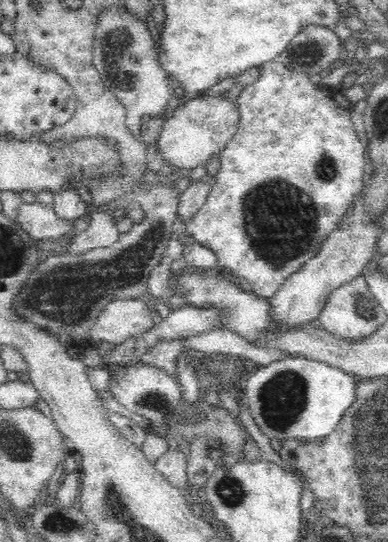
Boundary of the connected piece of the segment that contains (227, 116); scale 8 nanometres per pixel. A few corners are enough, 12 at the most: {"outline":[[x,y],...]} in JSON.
{"outline":[[190,99],[166,113],[158,152],[189,173],[223,151],[235,99]]}

